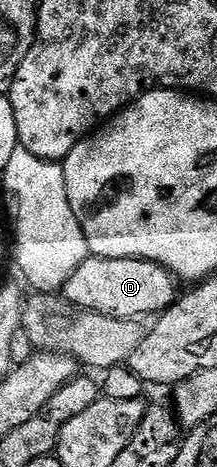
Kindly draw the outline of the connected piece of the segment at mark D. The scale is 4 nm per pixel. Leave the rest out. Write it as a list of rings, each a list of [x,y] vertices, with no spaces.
[[[90,257],[65,282],[63,298],[68,303],[116,319],[160,316],[179,297],[178,280],[157,263],[146,259],[98,259]]]

